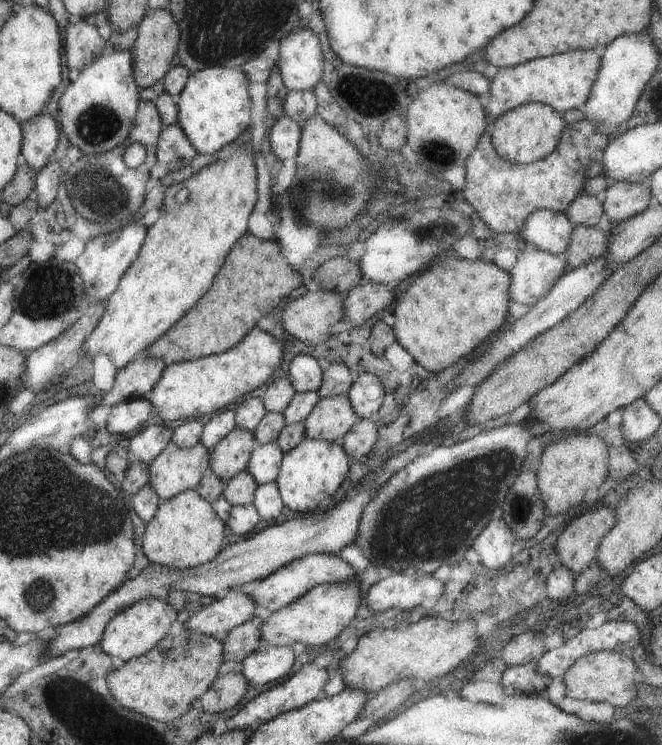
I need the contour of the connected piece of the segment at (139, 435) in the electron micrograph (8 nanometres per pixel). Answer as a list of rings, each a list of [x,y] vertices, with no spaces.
[[[147,425],[130,438],[127,458],[130,462],[139,460],[149,464],[167,444],[172,431],[166,426]]]

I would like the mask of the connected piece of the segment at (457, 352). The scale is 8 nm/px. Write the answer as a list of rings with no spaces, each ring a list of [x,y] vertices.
[[[443,255],[437,262],[432,262],[422,270],[403,292],[396,294],[391,305],[391,312],[395,316],[392,328],[385,325],[383,321],[375,322],[371,325],[365,345],[375,356],[381,356],[389,344],[397,342],[413,357],[414,362],[427,372],[433,374],[441,372],[448,366],[462,362],[505,322],[505,314],[509,306],[507,288],[509,288],[508,272],[497,268],[489,260],[449,258]]]

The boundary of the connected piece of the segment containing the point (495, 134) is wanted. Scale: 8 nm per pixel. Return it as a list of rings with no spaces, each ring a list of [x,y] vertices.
[[[527,102],[497,116],[489,128],[493,150],[499,158],[513,164],[529,164],[547,156],[557,146],[564,128],[562,114],[550,106]]]

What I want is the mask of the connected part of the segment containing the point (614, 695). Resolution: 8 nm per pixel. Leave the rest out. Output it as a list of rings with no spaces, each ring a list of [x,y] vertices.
[[[603,650],[580,656],[560,678],[565,686],[565,697],[581,702],[608,702],[617,710],[635,698],[635,672],[635,662],[622,652]]]

